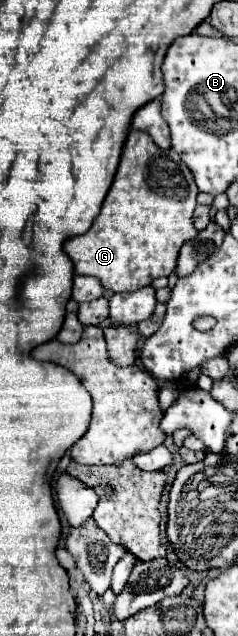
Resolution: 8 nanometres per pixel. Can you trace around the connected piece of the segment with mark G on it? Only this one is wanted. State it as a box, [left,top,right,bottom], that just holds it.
[63,129,197,293]

